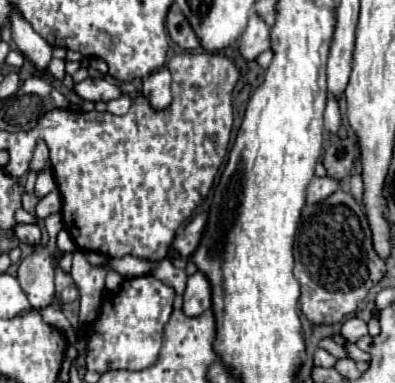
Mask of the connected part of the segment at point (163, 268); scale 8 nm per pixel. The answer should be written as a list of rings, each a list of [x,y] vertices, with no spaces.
[[[168,258],[158,264],[158,268],[152,272],[152,276],[158,278],[158,280],[162,280],[164,284],[172,286],[176,290],[176,294],[182,294],[184,288],[186,288],[186,278],[188,278],[186,270],[172,266],[172,262]]]

